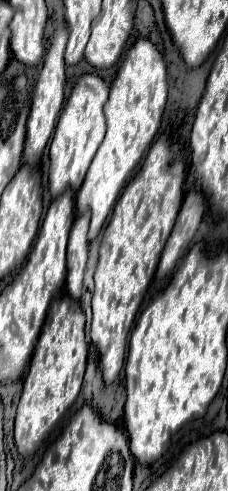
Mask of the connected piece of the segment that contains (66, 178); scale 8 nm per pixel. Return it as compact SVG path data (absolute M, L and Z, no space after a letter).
M84 74L72 88L50 144L50 194L54 198L66 188L72 188L76 192L82 186L86 170L106 132L104 104L108 100L108 90L108 82L96 74Z

